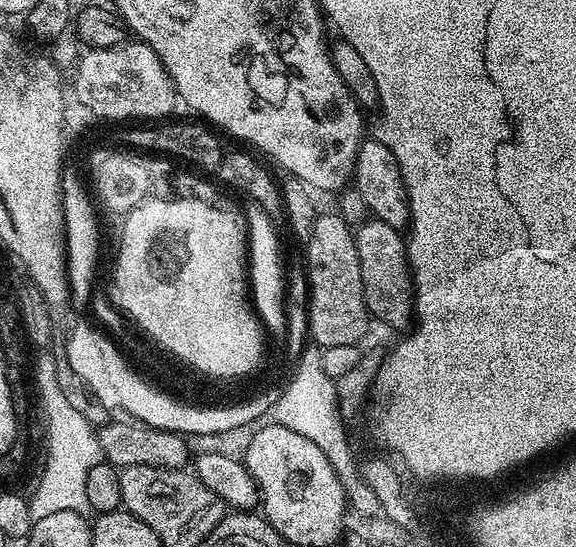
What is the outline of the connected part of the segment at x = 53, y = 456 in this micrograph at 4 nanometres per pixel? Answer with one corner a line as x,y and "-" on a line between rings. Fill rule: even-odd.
54,406
54,430
44,430
46,440
46,464
42,478
30,496
30,517
32,520
55,512
89,511
88,496
85,495
85,481
89,469
103,461
102,449
98,443
95,427
90,426
78,412
69,406

